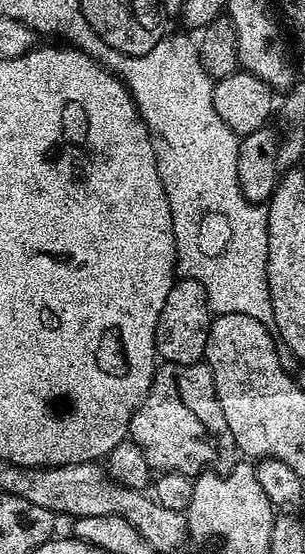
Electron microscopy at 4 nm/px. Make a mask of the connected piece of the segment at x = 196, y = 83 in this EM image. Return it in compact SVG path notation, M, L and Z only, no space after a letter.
M85 19L83 38L88 39L88 44L83 48L87 56L95 61L96 64L102 65L104 70L111 72L113 75L120 76L127 85L129 92L132 94L140 115L151 133L152 144L155 147L155 159L158 165L158 173L162 177L162 185L166 189L166 197L170 205L170 217L174 225L174 241L176 242L176 266L179 274L186 279L198 281L206 289L208 298L208 309L213 316L225 315L226 313L246 313L246 317L254 317L254 321L262 321L266 329L275 332L274 309L270 301L270 289L268 288L268 213L263 206L250 202L242 193L238 185L238 149L240 148L240 139L229 126L218 115L213 103L213 89L215 82L209 72L201 63L199 46L190 38L184 35L163 36L154 49L144 55L128 55L119 53L118 49L113 49L102 41L102 37L95 33L94 27Z

